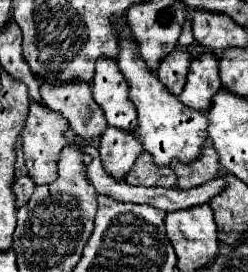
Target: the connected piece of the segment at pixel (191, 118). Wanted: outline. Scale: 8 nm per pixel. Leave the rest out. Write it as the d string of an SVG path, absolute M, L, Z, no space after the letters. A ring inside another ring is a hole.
M116 17L114 23L114 31L118 35L118 67L124 73L124 79L130 87L130 101L136 105L138 111L138 133L142 135L142 143L144 143L144 151L148 151L156 165L170 165L172 159L180 159L184 161L192 161L192 157L196 157L204 145L206 135L206 115L202 115L200 111L194 111L190 107L186 107L184 103L178 101L176 95L172 95L164 83L152 73L148 71L148 65L144 63L138 45L132 37L132 29L128 25L126 17Z

